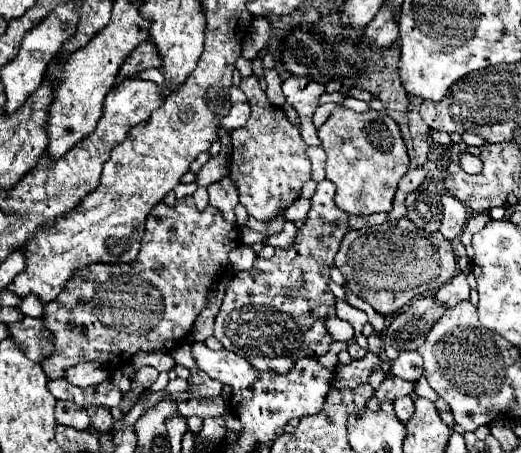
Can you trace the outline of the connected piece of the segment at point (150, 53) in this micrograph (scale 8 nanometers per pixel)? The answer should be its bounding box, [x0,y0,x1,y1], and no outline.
[120,40,162,78]

